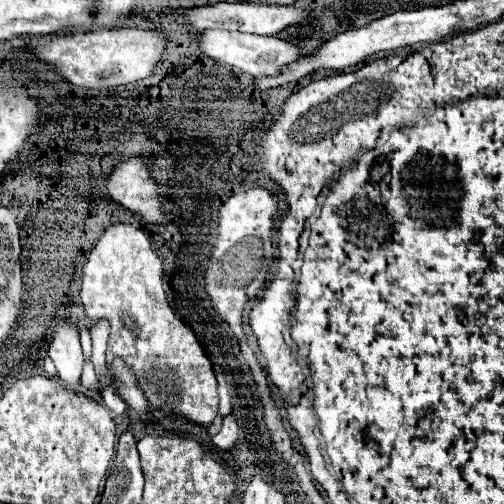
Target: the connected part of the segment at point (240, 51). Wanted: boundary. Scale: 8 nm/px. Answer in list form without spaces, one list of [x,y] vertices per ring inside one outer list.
[[[205,30],[199,38],[201,50],[217,62],[225,62],[239,72],[247,72],[255,78],[279,76],[285,68],[295,64],[301,58],[301,50],[297,44],[289,40],[281,40],[277,36],[259,36],[259,34],[243,34],[243,32],[227,32],[227,30]]]

